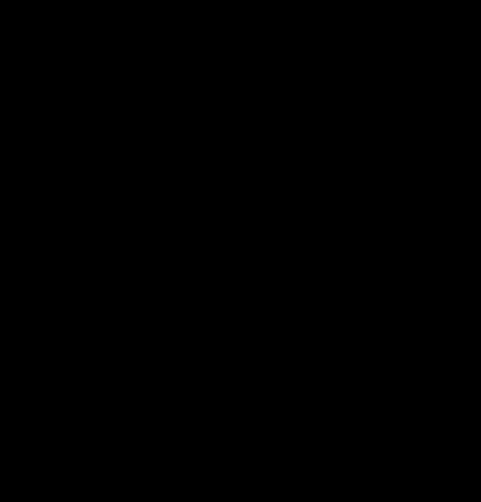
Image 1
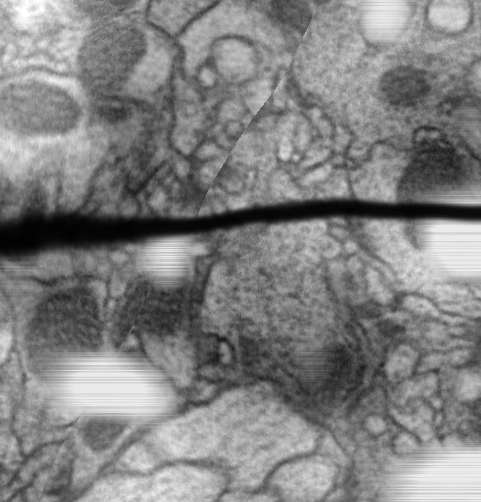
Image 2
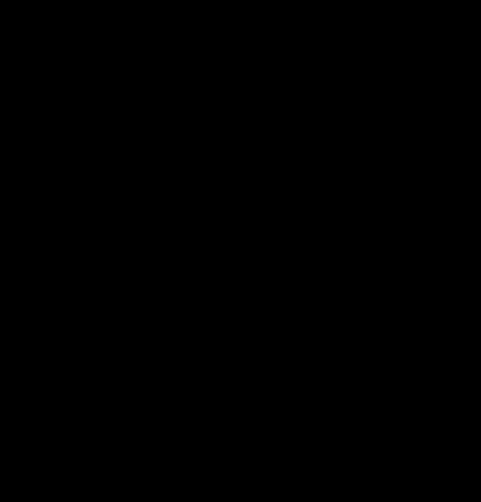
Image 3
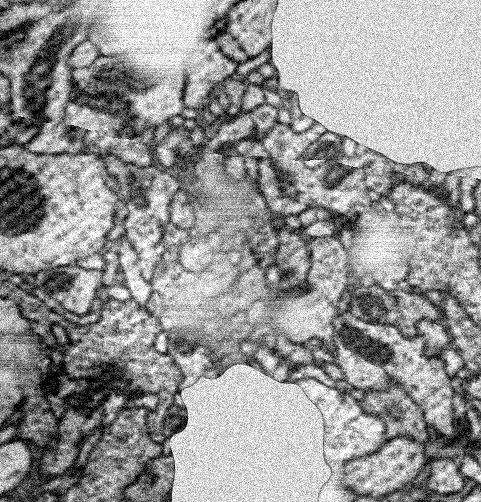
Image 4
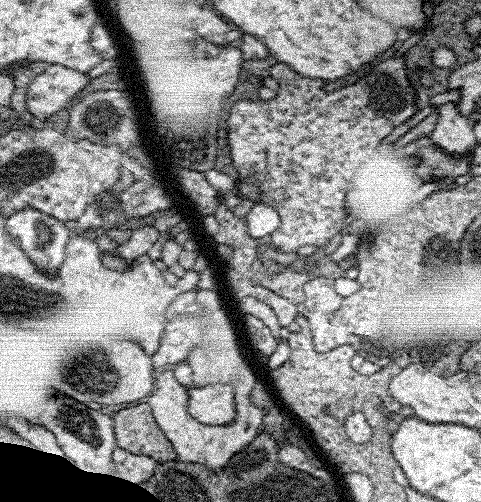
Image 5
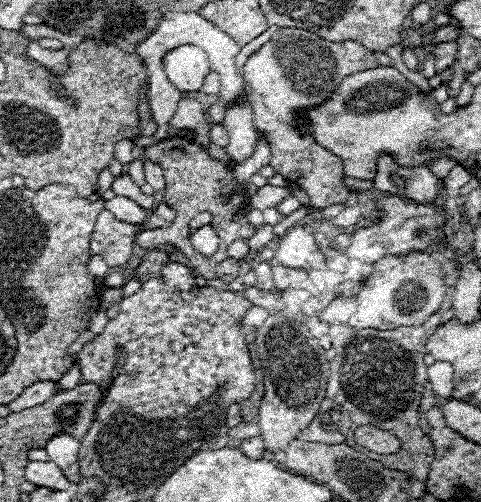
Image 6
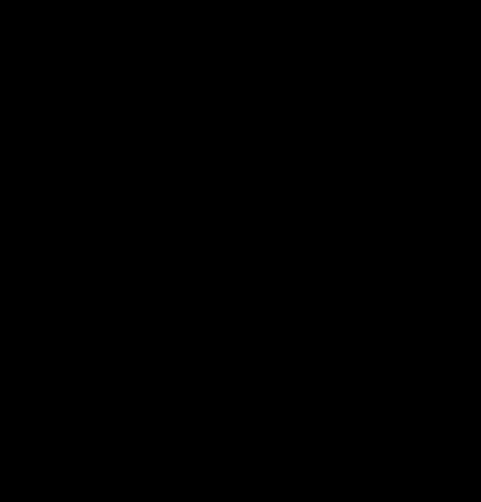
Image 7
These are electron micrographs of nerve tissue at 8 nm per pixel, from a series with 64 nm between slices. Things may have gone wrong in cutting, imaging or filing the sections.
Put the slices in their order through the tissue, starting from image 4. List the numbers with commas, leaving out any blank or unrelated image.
4, 5, 2, 6

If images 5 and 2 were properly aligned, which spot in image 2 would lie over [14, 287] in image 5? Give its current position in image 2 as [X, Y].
[23, 123]

